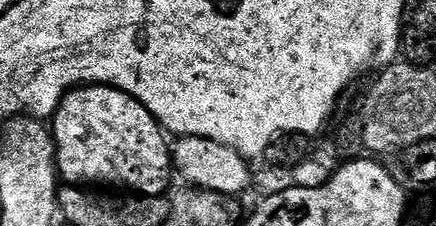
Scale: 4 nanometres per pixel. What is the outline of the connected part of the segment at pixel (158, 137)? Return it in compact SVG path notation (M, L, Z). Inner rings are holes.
M83 85L77 89L71 90L65 98L60 102L54 117L50 122L52 131L52 140L56 144L56 169L59 177L68 184L96 184L92 182L109 182L109 187L120 188L116 186L129 186L129 191L135 192L140 196L160 196L165 193L164 189L168 186L168 181L174 178L174 167L172 164L172 152L170 149L169 139L166 137L165 131L162 129L156 117L144 107L138 100L134 100L126 92L115 90L113 86L86 86Z

